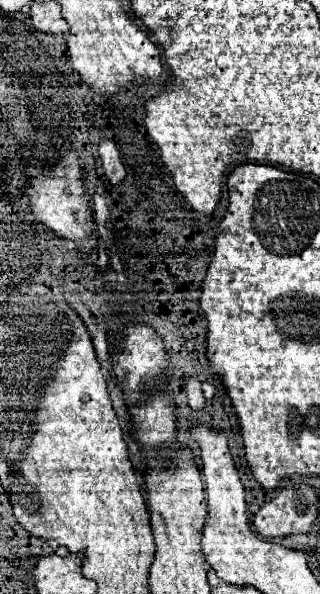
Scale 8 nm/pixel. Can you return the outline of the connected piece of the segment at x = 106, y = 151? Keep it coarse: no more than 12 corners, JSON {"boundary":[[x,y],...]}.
{"boundary":[[102,140],[100,154],[104,174],[112,186],[122,184],[126,168],[116,144]]}

